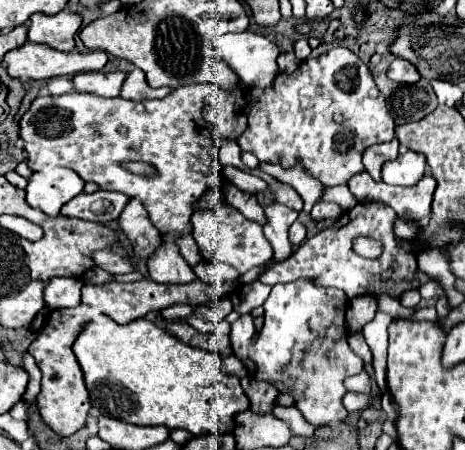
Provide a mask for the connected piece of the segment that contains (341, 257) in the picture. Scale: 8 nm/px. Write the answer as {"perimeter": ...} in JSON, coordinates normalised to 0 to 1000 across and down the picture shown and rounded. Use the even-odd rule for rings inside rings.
{"perimeter":[[[822,447],[770,451],[761,464],[740,469],[735,482],[714,504],[692,509],[684,522],[675,522],[671,531],[649,540],[628,562],[624,576],[615,576],[606,584],[576,589],[559,607],[555,624],[572,629],[572,633],[594,633],[594,629],[619,629],[619,624],[641,620],[641,616],[667,616],[667,620],[675,620],[675,629],[688,629],[697,638],[705,633],[705,638],[735,642],[748,664],[770,660],[770,656],[787,656],[787,651],[809,656],[809,660],[817,651],[860,660],[869,647],[899,642],[903,633],[912,633],[929,616],[912,611],[899,598],[890,558],[877,549],[877,540],[869,540],[865,531],[856,531],[847,522],[847,491],[856,491],[852,469]],[[774,522],[817,531],[826,540],[822,571],[783,576],[783,571],[766,567],[757,558],[757,536]]]}

